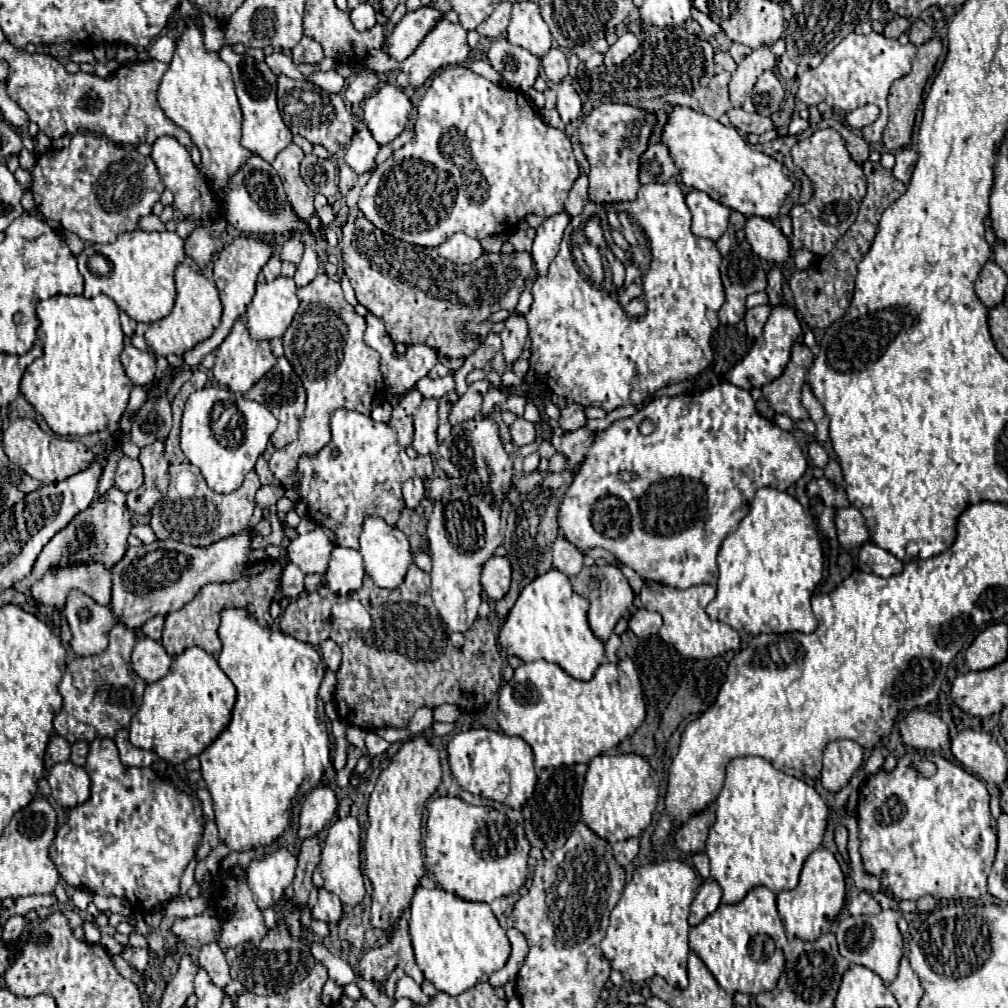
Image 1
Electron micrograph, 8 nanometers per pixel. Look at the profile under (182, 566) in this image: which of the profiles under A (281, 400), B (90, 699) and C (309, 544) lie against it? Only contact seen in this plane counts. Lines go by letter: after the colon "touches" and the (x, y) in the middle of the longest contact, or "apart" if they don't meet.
A: apart
B: touches (125, 625)
C: apart

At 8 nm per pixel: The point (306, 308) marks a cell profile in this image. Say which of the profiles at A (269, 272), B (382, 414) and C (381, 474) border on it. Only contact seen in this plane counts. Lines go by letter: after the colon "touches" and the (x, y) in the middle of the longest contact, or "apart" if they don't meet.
A: apart
B: touches (377, 405)
C: touches (328, 440)

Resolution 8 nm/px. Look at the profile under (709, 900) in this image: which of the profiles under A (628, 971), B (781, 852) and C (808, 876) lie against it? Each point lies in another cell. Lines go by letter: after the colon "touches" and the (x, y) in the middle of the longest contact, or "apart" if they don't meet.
A: touches (691, 903)
B: touches (719, 886)
C: apart

